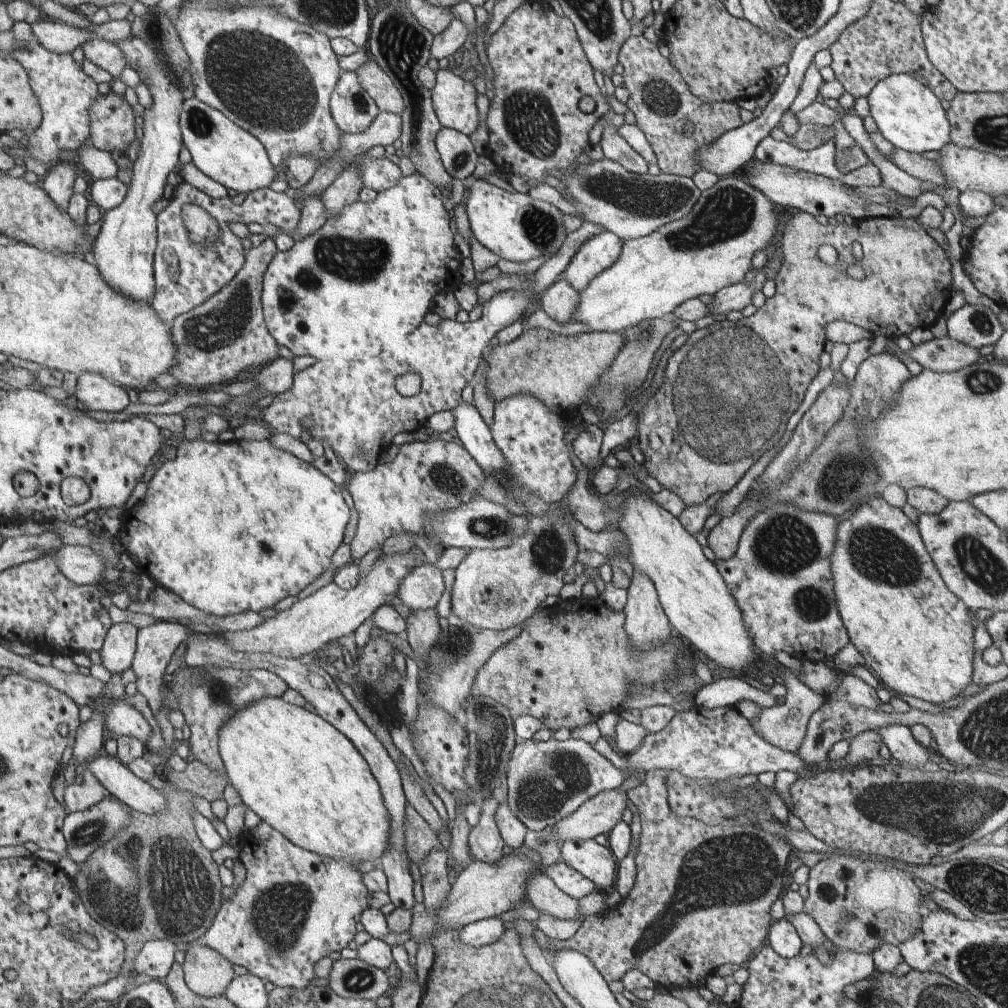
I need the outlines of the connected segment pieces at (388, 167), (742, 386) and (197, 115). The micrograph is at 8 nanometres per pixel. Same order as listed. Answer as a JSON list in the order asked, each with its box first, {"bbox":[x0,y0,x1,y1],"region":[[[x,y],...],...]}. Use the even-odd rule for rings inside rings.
[{"bbox":[352,153,402,192],"region":[[[363,153],[352,163],[358,163],[361,166],[361,180],[364,187],[377,192],[393,188],[402,178],[400,168],[396,164],[392,164],[388,156],[373,160]]]},{"bbox":[635,211,953,505],"region":[[[803,211],[794,212],[790,215],[788,224],[783,228],[782,236],[782,262],[775,277],[776,294],[772,298],[766,300],[766,304],[756,310],[749,318],[743,318],[738,323],[734,320],[722,320],[721,323],[714,323],[713,326],[696,330],[689,335],[689,340],[678,348],[672,357],[668,360],[668,365],[663,374],[663,382],[658,390],[652,396],[652,403],[646,406],[643,413],[639,414],[639,428],[637,432],[637,442],[635,446],[644,453],[644,466],[648,469],[648,473],[656,479],[662,488],[673,491],[681,497],[681,500],[688,505],[696,505],[711,502],[715,498],[724,495],[724,493],[734,492],[738,488],[738,484],[742,484],[742,480],[746,480],[746,473],[750,472],[750,468],[754,468],[754,464],[758,464],[758,460],[762,460],[762,456],[766,456],[766,452],[774,452],[774,448],[778,448],[782,444],[782,436],[786,436],[786,428],[790,428],[790,417],[799,408],[808,386],[812,380],[798,380],[798,368],[800,370],[812,370],[812,364],[819,364],[819,357],[827,343],[827,327],[833,321],[845,321],[854,325],[863,327],[868,330],[873,337],[879,335],[895,340],[902,335],[909,335],[916,328],[930,328],[942,316],[944,316],[945,307],[951,298],[953,289],[951,263],[947,258],[946,252],[940,247],[934,238],[924,230],[916,219],[913,218],[877,218],[872,217],[856,220],[854,224],[847,226],[839,224],[837,226],[822,226],[816,221],[814,216]],[[854,242],[860,243],[863,247],[864,258],[858,262],[858,266],[864,268],[866,278],[858,280],[858,278],[850,278],[846,274],[848,264],[854,264],[852,260],[855,258],[846,258],[846,248],[850,251]],[[822,245],[832,245],[838,252],[838,262],[836,264],[824,264],[817,256],[819,247]]]},{"bbox":[181,97,279,193],"region":[[[196,97],[185,101],[181,128],[193,164],[206,176],[222,184],[227,190],[249,193],[270,187],[279,177],[270,161],[268,150],[252,133],[230,121],[224,113],[203,104]]]}]

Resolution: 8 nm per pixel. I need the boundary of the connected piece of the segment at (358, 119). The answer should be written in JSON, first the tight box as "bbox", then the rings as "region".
{"bbox":[330,71,381,133],"region":[[[344,71],[330,100],[336,126],[344,133],[365,132],[381,112],[360,85],[356,71]]]}

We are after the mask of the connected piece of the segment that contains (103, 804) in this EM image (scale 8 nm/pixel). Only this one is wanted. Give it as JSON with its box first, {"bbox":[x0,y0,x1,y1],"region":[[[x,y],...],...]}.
{"bbox":[64,798,129,864],"region":[[[105,798],[99,804],[88,808],[86,811],[70,813],[66,816],[64,822],[65,839],[68,841],[68,850],[70,858],[79,864],[82,864],[94,850],[100,846],[108,844],[120,830],[124,832],[129,823],[129,815],[125,808],[128,808],[124,802],[118,798]]]}

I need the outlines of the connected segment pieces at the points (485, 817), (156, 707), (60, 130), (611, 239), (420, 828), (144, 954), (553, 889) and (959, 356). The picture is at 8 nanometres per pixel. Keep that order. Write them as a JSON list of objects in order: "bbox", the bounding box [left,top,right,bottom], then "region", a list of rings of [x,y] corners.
[{"bbox":[469,797,504,863],"region":[[[494,797],[488,798],[481,804],[482,815],[478,824],[469,834],[469,850],[475,860],[484,863],[500,863],[504,854],[504,840],[500,835],[494,814],[498,809],[498,802]]]},{"bbox":[133,621,192,717],"region":[[[159,621],[154,625],[142,628],[137,633],[137,648],[135,651],[135,658],[133,666],[136,673],[136,689],[138,692],[146,698],[148,706],[152,711],[154,717],[156,717],[161,711],[162,705],[162,685],[163,675],[165,669],[170,663],[171,658],[180,643],[188,634],[192,634],[188,628],[186,628],[185,622],[172,622],[172,621]]]},{"bbox":[7,21,99,169],"region":[[[16,21],[12,32],[16,39],[25,44],[25,48],[10,54],[29,73],[31,87],[44,112],[44,122],[33,134],[21,139],[18,147],[8,146],[7,152],[14,158],[33,156],[45,162],[50,169],[56,166],[50,165],[50,162],[58,160],[60,150],[78,150],[84,144],[84,140],[91,136],[90,108],[99,98],[98,84],[85,72],[83,66],[77,64],[71,53],[58,55],[43,48],[33,35],[30,24]]]},{"bbox":[559,231,623,294],"region":[[[601,231],[582,245],[559,279],[568,281],[581,294],[596,276],[617,263],[623,247],[616,233]]]},{"bbox":[404,804,445,866],"region":[[[410,804],[406,806],[404,834],[406,834],[405,846],[407,856],[410,861],[418,866],[424,864],[424,858],[426,858],[432,849],[445,850],[436,832],[424,822],[424,818]]]},{"bbox":[134,940,190,979],"region":[[[164,940],[147,941],[134,958],[134,972],[152,979],[164,979],[175,962],[175,954],[190,945],[176,945]]]},{"bbox":[526,870,578,919],"region":[[[541,870],[534,872],[526,884],[526,902],[540,914],[545,913],[560,919],[576,917],[578,900],[567,896]]]},{"bbox":[906,336,983,373],"region":[[[950,336],[922,342],[906,352],[906,356],[918,362],[923,369],[936,373],[952,373],[983,359],[978,349]]]}]

